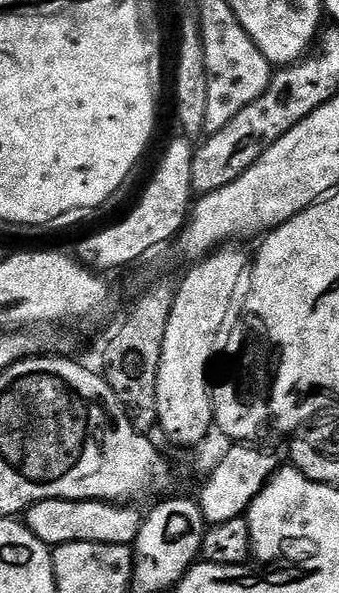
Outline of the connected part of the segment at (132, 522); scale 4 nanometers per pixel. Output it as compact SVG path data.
M45 499L33 503L25 511L27 530L41 539L49 547L88 541L89 543L113 543L130 546L134 542L139 525L144 519L142 512L131 509L127 503L109 501L66 501L65 499Z

